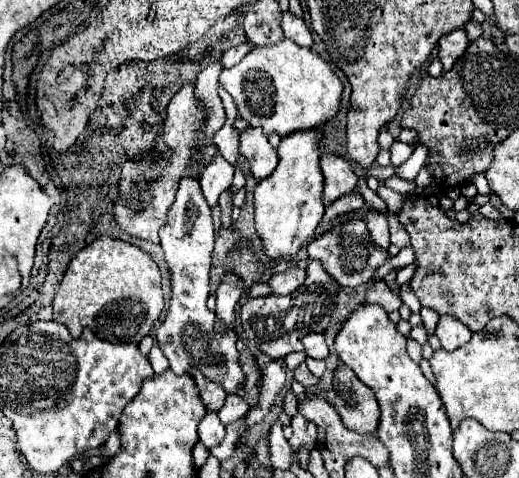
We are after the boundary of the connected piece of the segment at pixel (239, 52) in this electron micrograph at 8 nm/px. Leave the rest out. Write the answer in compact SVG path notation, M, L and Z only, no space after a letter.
M245 41L243 45L239 45L239 47L227 49L227 51L223 53L223 57L221 57L223 67L233 67L233 65L237 65L251 49L253 49L253 43L247 43L247 41Z

